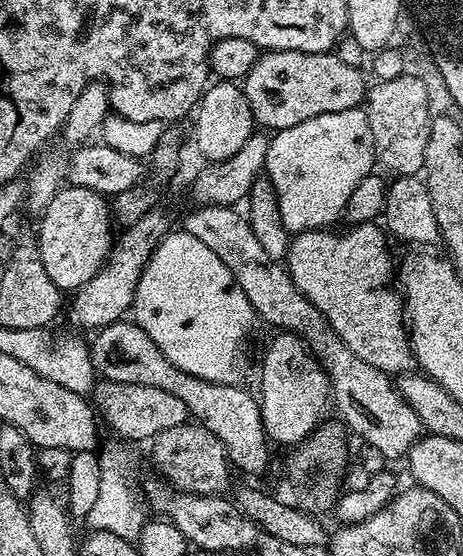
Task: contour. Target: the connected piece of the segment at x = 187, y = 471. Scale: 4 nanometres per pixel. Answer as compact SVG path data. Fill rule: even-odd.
M186 424L167 428L151 439L153 446L153 466L158 475L174 490L188 494L210 494L221 496L230 489L229 470L231 463L225 455L225 445L206 426Z

